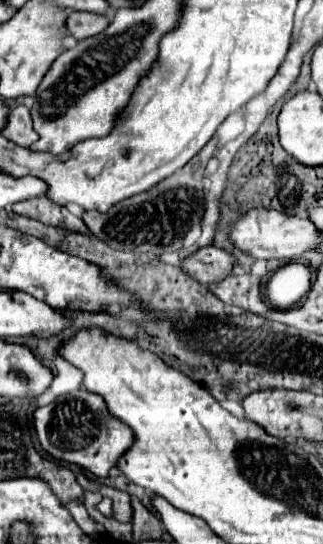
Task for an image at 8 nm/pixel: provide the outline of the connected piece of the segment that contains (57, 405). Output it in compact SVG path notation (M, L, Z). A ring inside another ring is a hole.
M83 388L75 390L75 392L69 392L65 396L59 396L55 398L51 404L43 406L43 408L37 408L35 414L33 414L33 426L35 426L35 432L37 432L37 438L39 438L39 444L41 448L53 458L53 460L59 460L59 462L71 462L71 464L77 464L81 468L85 468L87 472L95 474L97 478L107 478L109 476L109 470L117 464L119 456L131 446L133 442L133 432L131 428L127 428L123 422L119 422L117 418L113 418L107 408L105 408L105 400L97 394L91 394Z

